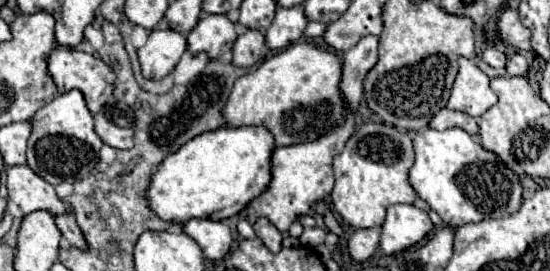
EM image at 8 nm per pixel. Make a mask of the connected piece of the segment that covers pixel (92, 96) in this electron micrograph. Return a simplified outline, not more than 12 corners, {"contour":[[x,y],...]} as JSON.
{"contour":[[55,48],[47,70],[59,92],[77,88],[93,114],[115,88],[99,56]]}

